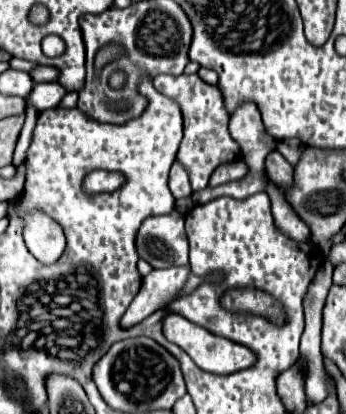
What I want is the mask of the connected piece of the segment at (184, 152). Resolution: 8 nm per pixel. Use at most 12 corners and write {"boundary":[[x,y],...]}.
{"boundary":[[161,74],[185,136],[175,162],[203,190],[219,164],[239,158],[217,86],[197,74]]}

